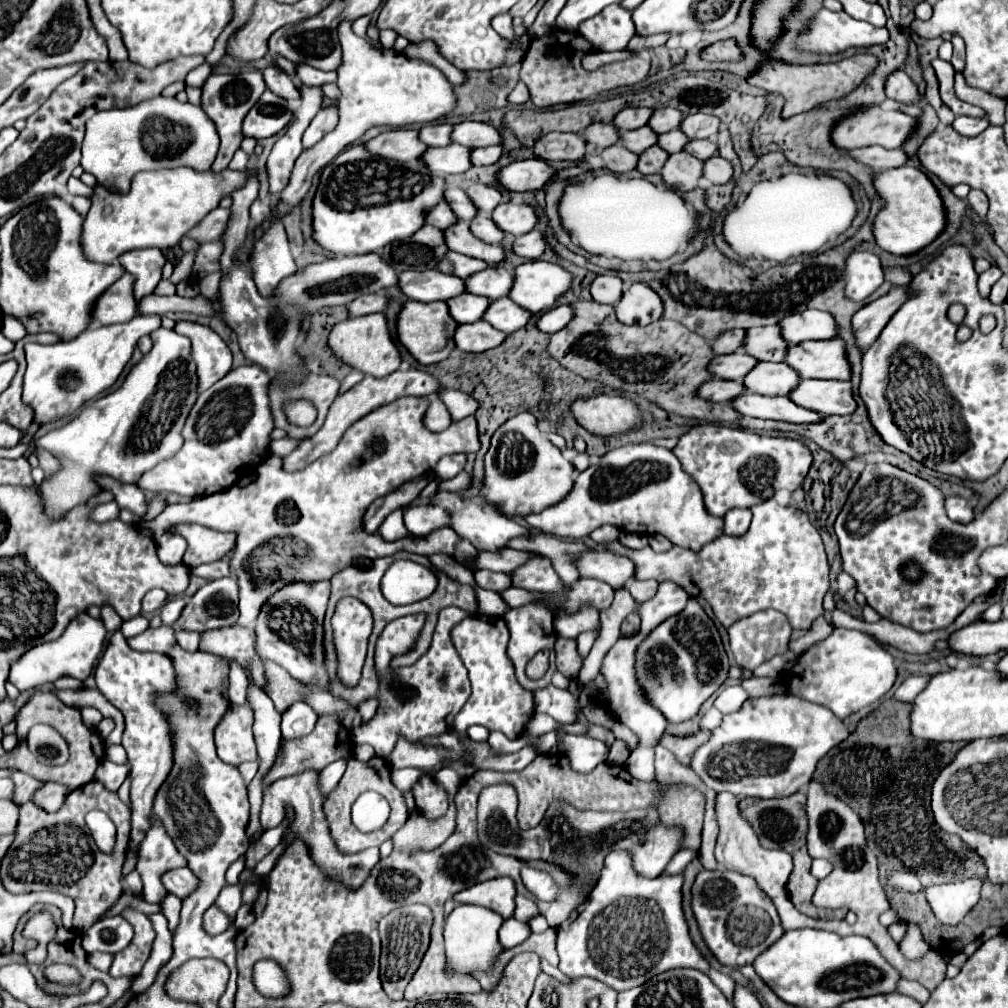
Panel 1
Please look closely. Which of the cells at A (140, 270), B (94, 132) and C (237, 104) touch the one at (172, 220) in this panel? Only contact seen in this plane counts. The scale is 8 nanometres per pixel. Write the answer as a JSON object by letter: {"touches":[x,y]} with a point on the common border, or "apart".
{"A":{"touches":[139,248]},"B":{"touches":[150,170]},"C":{"touches":[218,172]}}

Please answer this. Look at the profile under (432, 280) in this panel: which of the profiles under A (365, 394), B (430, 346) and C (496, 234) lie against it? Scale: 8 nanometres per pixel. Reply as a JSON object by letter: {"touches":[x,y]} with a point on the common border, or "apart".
{"A":"apart","B":{"touches":[426,301]},"C":"apart"}

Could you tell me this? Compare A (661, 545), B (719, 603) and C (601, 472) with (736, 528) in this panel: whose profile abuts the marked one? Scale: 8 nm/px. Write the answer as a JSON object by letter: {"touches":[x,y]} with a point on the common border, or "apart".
{"A":"apart","B":{"touches":[747,528]},"C":{"touches":[723,524]}}

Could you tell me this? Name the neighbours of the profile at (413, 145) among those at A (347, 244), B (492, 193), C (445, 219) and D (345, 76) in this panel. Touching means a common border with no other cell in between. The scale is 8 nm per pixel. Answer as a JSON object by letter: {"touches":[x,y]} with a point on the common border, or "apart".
{"A":{"touches":[389,158]},"B":"apart","C":"apart","D":{"touches":[405,127]}}

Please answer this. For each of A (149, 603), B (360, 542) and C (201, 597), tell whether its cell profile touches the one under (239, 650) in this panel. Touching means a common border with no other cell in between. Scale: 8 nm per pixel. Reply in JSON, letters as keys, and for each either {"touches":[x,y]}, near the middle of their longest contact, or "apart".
{"A":"apart","B":{"touches":[244,626]},"C":{"touches":[212,629]}}

